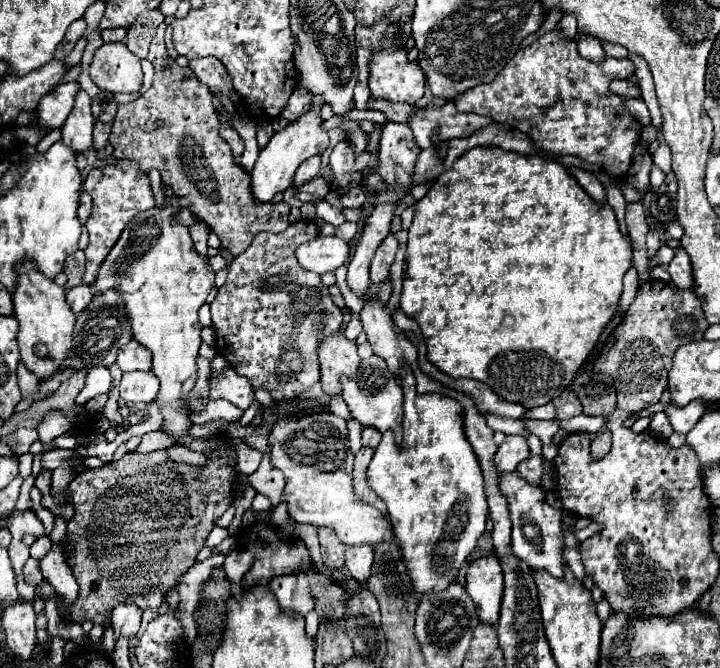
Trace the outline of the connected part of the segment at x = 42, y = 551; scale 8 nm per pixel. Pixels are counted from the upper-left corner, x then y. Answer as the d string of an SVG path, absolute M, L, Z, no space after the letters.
M40 537L38 541L30 547L30 556L40 560L52 549L52 541L48 537Z

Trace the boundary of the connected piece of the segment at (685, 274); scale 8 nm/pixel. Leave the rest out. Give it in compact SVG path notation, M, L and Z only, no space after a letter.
M684 249L676 251L676 257L672 259L668 273L672 275L672 283L680 289L692 289L692 265L690 257Z

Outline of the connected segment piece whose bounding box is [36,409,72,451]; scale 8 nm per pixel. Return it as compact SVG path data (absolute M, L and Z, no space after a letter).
M50 409L50 411L44 415L42 423L36 427L39 439L44 443L46 451L52 449L54 437L68 433L70 429L72 429L72 425L70 425L70 421L66 419L66 415L64 415L60 409Z

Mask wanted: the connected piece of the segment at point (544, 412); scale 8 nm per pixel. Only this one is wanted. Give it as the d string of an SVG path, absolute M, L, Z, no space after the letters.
M552 403L542 405L542 407L534 407L530 411L526 411L524 419L544 419L544 421L554 421L556 419L556 407Z

